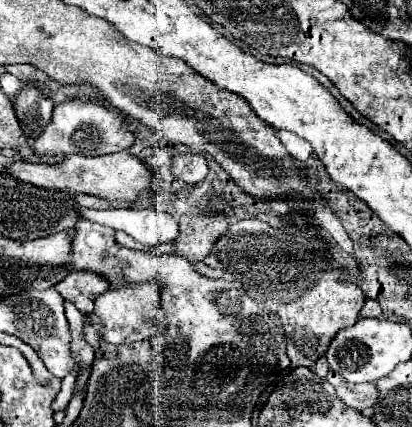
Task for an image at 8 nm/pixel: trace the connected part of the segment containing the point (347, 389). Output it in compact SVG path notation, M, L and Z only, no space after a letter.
M330 370L328 373L328 382L334 385L338 397L358 409L358 411L364 411L364 409L370 409L376 405L378 401L378 389L374 383L360 383L360 385L352 385L348 383L340 373Z

